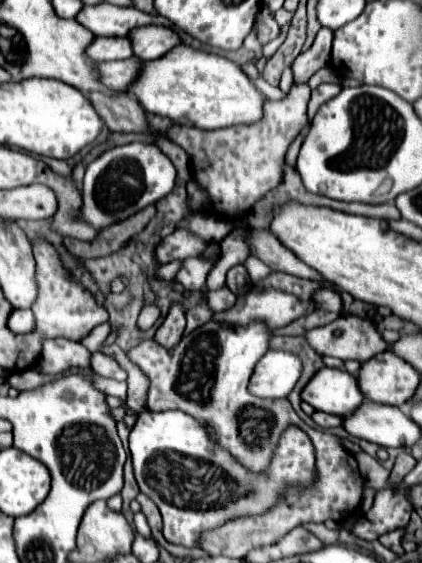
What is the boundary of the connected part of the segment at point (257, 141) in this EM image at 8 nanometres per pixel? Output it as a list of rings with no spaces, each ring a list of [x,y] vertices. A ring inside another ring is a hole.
[[[296,84],[284,100],[266,102],[264,118],[258,124],[230,126],[212,132],[184,124],[172,124],[168,128],[168,138],[186,150],[196,184],[204,190],[206,198],[220,216],[228,220],[238,218],[238,214],[248,212],[266,192],[274,190],[282,182],[286,150],[308,124],[308,100],[308,84]]]

